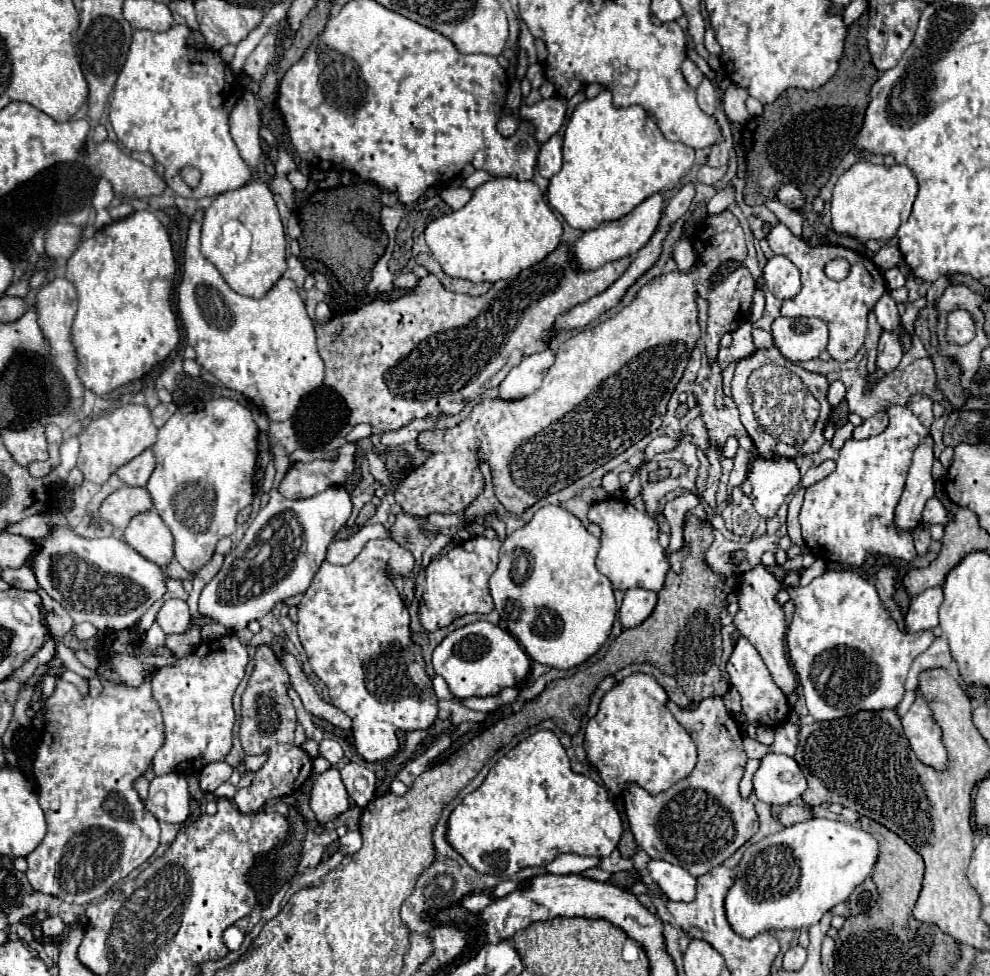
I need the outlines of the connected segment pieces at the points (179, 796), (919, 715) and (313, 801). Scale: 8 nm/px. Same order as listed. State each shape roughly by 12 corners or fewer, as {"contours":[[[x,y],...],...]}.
{"contours":[[[180,773],[150,781],[144,809],[164,823],[184,823],[190,793]],[[916,693],[902,725],[916,757],[942,771],[948,765],[942,731]],[[336,767],[312,775],[310,807],[318,823],[348,809]]]}

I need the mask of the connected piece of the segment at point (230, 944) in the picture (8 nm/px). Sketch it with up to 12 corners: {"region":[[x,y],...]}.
{"region":[[238,927],[224,931],[224,943],[230,951],[238,951],[244,933]]}

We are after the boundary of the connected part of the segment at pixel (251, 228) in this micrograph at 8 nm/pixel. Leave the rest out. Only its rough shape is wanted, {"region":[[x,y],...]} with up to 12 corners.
{"region":[[268,185],[220,193],[202,255],[240,295],[262,299],[286,271]]}

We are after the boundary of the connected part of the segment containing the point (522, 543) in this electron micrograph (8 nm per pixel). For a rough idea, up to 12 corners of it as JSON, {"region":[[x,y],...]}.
{"region":[[560,505],[504,539],[490,593],[566,671],[616,619],[600,537]]}

